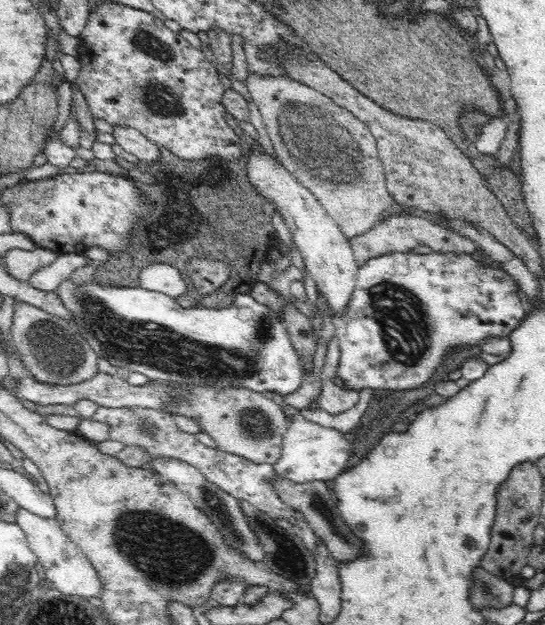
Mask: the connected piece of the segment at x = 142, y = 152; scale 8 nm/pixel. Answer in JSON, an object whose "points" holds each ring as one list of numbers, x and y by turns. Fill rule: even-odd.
{"points":[[118,125,113,126,112,134,117,144,120,145,124,151,136,155,140,162,154,162,161,158,160,150,158,150,156,144,137,129]]}

